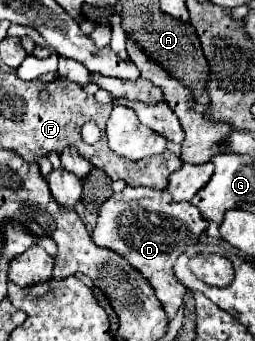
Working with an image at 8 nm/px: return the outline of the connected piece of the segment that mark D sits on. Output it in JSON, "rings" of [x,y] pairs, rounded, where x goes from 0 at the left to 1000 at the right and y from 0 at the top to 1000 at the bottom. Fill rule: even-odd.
{"rings":[[[490,548],[475,566],[443,566],[404,595],[365,677],[365,707],[388,724],[459,736],[561,812],[576,812],[663,935],[678,935],[718,883],[718,865],[733,859],[733,842],[686,818],[686,760],[725,742],[733,724],[765,718],[804,672],[812,648],[788,642],[788,625],[765,601],[686,595],[655,560],[584,548]]]}

